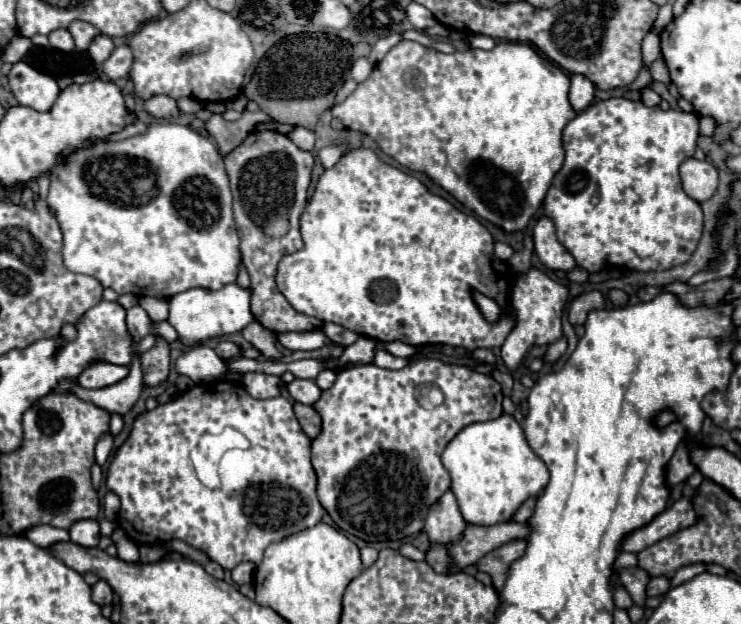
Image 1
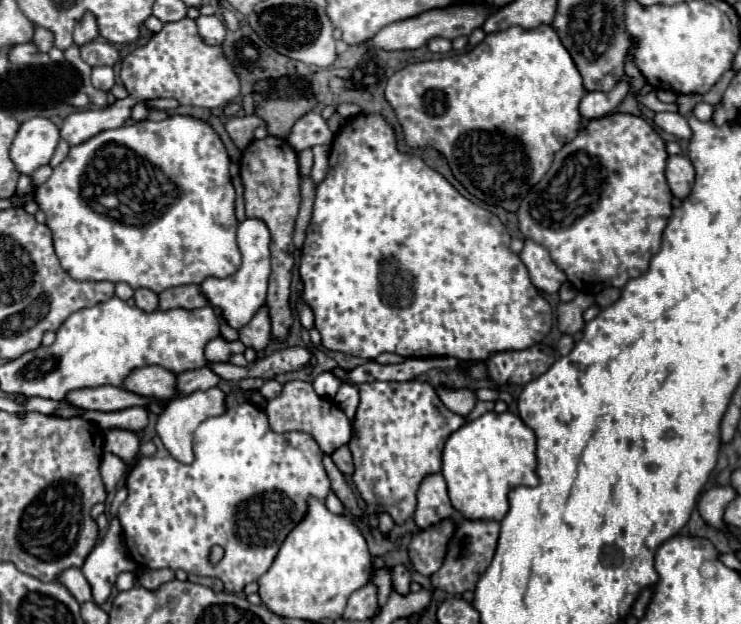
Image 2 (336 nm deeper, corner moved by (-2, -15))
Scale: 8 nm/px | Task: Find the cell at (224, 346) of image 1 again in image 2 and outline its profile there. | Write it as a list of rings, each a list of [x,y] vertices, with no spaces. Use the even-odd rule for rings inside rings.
[[[209,365],[201,367],[201,369],[191,369],[185,373],[177,375],[177,387],[179,387],[179,395],[189,395],[193,391],[199,389],[211,389],[221,381],[221,377],[211,371]]]

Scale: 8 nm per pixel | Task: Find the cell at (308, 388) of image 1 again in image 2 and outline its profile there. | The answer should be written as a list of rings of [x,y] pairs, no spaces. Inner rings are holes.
[[[289,381],[283,385],[283,391],[279,397],[267,401],[265,413],[269,419],[269,427],[275,433],[285,433],[285,431],[303,431],[309,433],[321,447],[323,453],[331,455],[337,447],[347,445],[351,437],[351,427],[349,419],[339,411],[337,403],[331,399],[323,399],[313,391],[313,385],[307,381]]]

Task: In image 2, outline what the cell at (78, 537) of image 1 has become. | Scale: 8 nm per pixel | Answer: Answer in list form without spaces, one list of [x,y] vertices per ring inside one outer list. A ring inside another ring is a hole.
[[[117,519],[111,521],[107,535],[91,549],[81,571],[91,585],[97,605],[107,601],[119,573],[137,571],[137,563],[127,555],[125,543],[121,541],[121,525]]]

